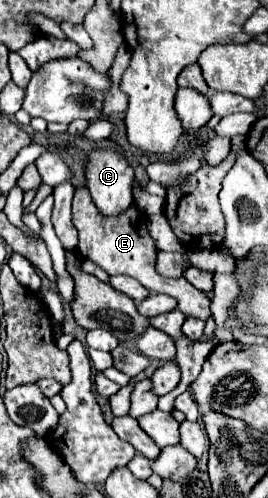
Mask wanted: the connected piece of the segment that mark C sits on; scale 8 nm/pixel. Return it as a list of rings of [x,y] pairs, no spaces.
[[[94,148],[84,164],[84,176],[86,176],[86,188],[92,194],[94,204],[98,210],[106,216],[116,216],[124,212],[128,206],[134,204],[132,200],[132,188],[134,188],[134,170],[130,162],[118,154],[112,148]]]

